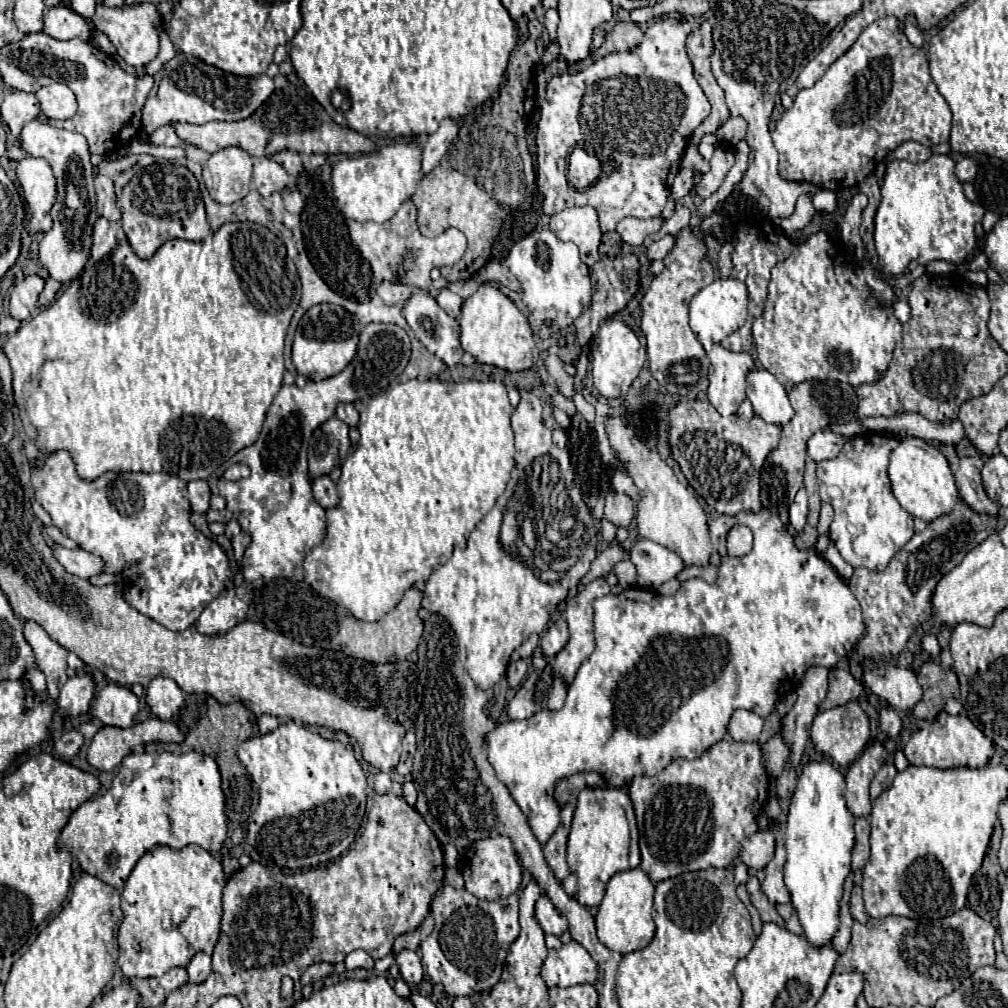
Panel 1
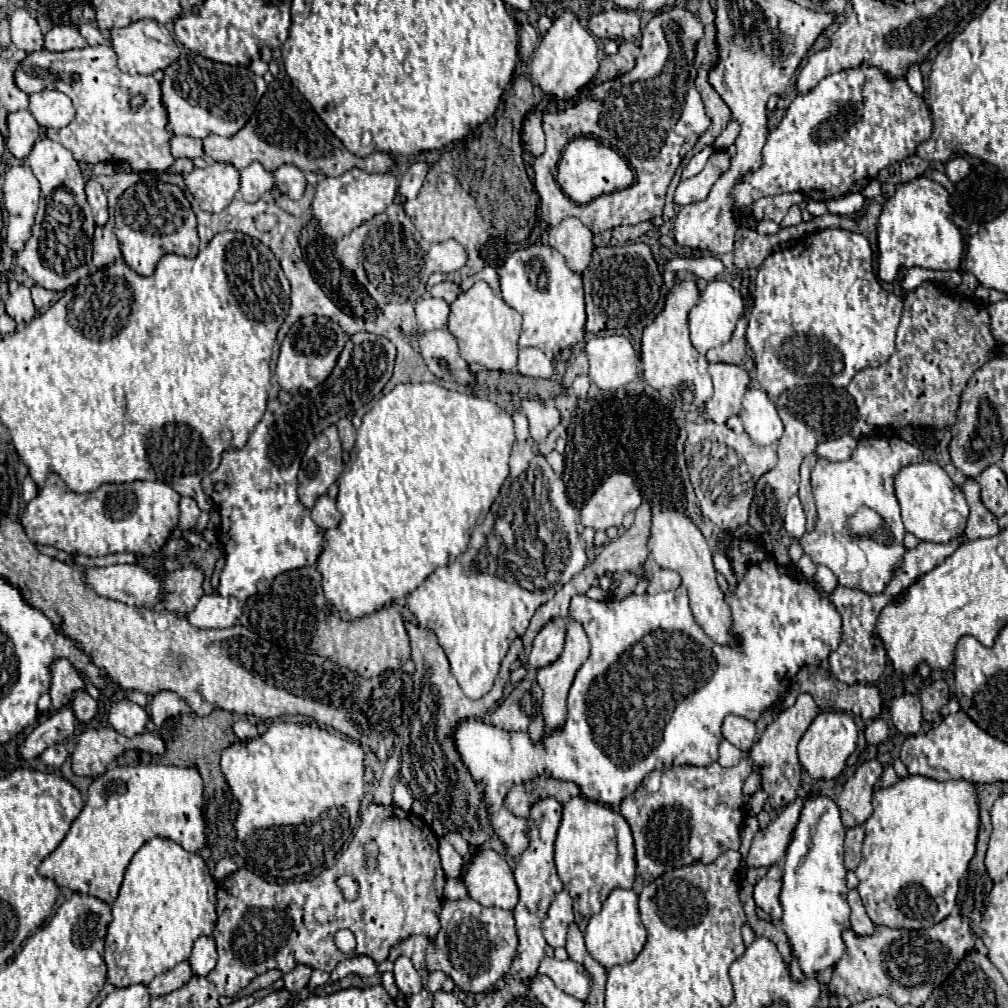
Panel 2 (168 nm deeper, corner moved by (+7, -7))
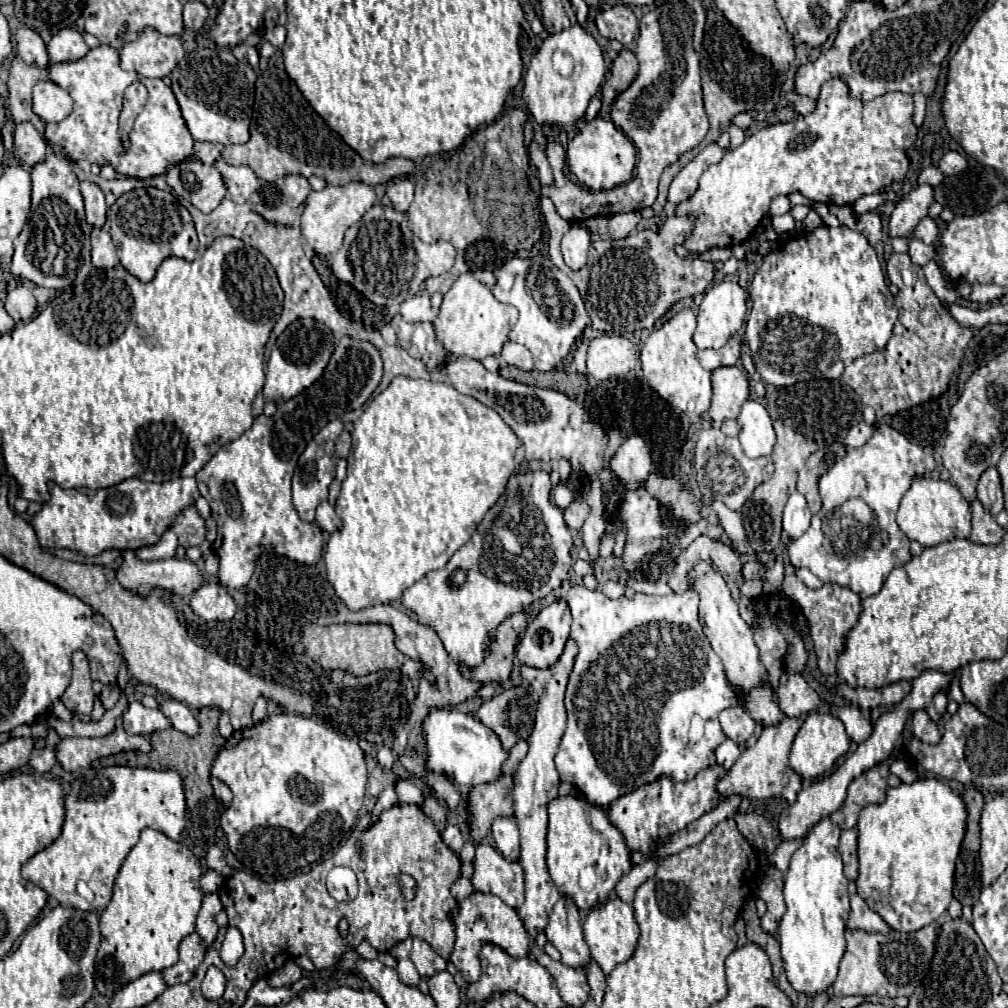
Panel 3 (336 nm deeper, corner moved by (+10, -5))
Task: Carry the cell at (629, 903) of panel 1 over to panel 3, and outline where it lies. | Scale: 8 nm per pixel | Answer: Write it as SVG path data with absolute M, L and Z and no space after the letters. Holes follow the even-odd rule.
M613 899L603 909L593 909L583 923L583 937L591 949L593 961L597 961L599 967L603 969L603 973L609 975L613 971L613 967L619 963L625 963L637 947L639 927L633 917L633 907L623 903L621 899Z

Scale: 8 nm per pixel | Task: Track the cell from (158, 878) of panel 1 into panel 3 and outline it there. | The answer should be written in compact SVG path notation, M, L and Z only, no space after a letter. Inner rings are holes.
M143 829L139 843L129 851L125 857L119 875L113 885L113 897L107 909L99 917L99 929L101 929L101 945L97 949L95 957L95 989L103 997L113 997L119 989L125 987L125 983L135 981L137 977L149 973L149 971L161 971L177 963L177 947L189 931L195 931L195 919L201 909L203 891L199 889L201 879L201 865L193 851L173 839L169 839L165 833L155 829Z

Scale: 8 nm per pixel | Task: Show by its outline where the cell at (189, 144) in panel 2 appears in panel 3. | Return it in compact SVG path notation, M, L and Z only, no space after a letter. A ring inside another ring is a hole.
M197 143L195 147L195 157L201 159L205 165L213 165L217 159L221 159L221 151L223 151L223 145L219 143Z

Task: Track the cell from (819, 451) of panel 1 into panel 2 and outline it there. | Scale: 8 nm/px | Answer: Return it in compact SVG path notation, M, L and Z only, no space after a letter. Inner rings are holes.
M850 435L824 441L816 445L816 455L826 461L846 461L852 455L852 449L856 447L856 439Z

